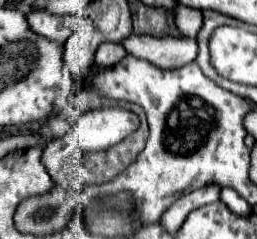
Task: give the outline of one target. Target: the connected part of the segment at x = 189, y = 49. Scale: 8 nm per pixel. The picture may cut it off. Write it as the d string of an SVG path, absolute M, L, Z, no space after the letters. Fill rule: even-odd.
M132 34L122 40L122 46L128 54L136 58L146 58L148 62L160 68L182 68L188 62L196 60L198 42L194 38L174 38L174 36L148 36L148 34Z

